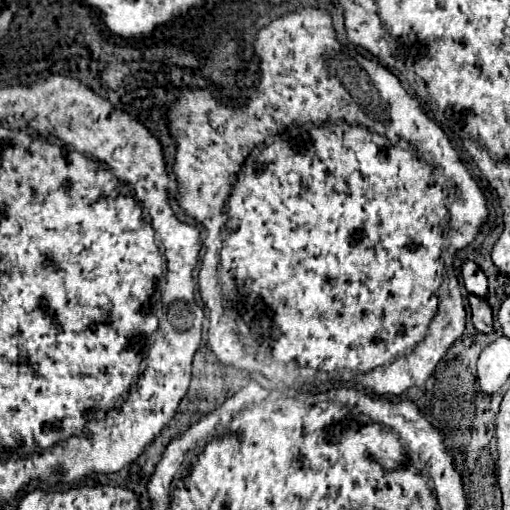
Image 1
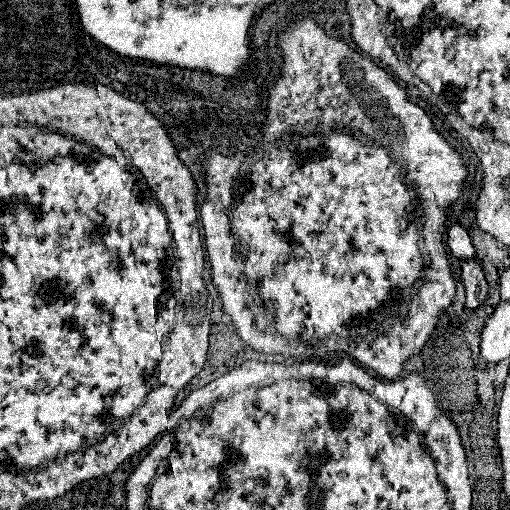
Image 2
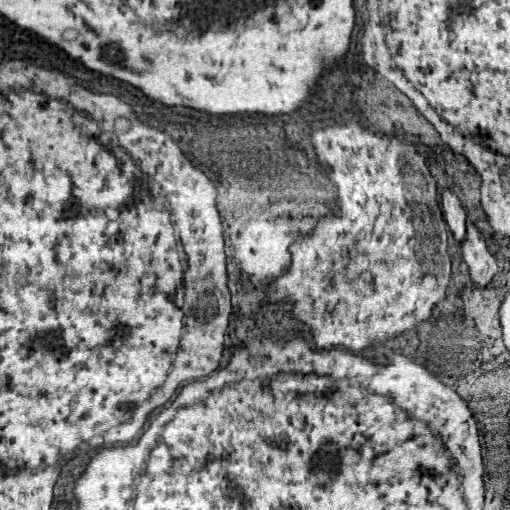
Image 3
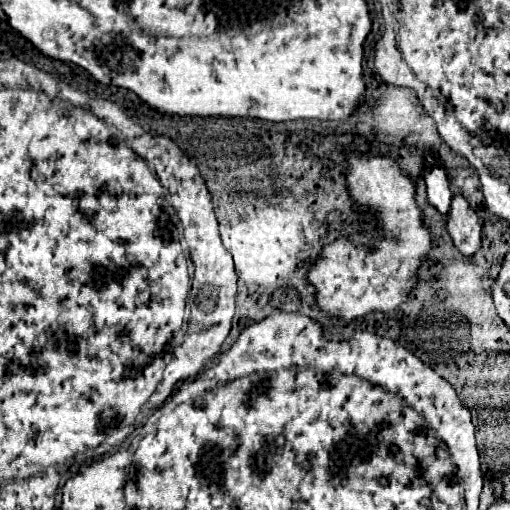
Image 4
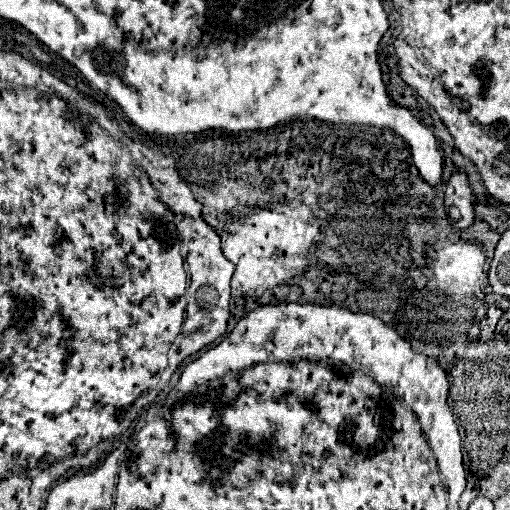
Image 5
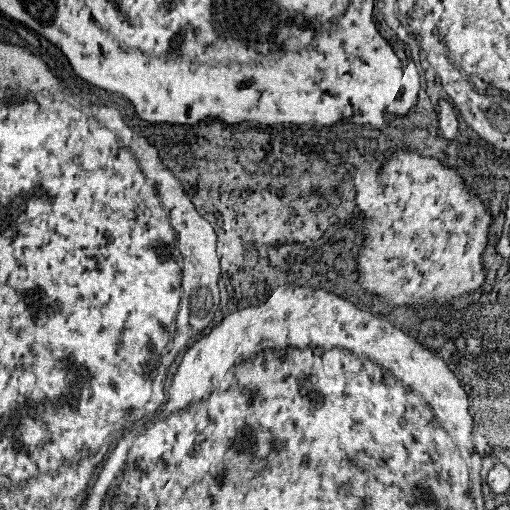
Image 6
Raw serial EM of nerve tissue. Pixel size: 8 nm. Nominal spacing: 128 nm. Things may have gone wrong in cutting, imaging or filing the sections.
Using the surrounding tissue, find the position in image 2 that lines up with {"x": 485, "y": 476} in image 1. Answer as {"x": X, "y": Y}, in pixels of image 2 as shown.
{"x": 484, "y": 470}

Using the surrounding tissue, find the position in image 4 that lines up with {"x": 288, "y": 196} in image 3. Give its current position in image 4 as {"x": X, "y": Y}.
{"x": 283, "y": 198}

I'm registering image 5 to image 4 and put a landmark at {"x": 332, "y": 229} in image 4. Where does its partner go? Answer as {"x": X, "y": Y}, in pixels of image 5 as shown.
{"x": 331, "y": 227}

